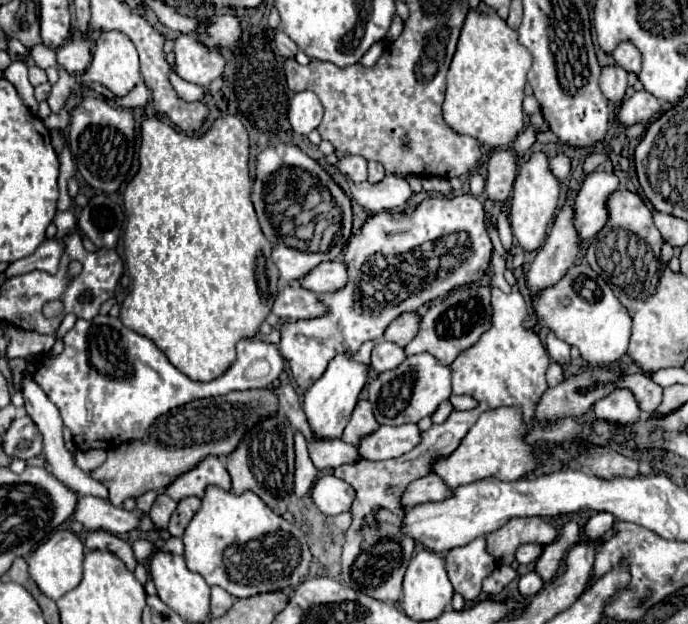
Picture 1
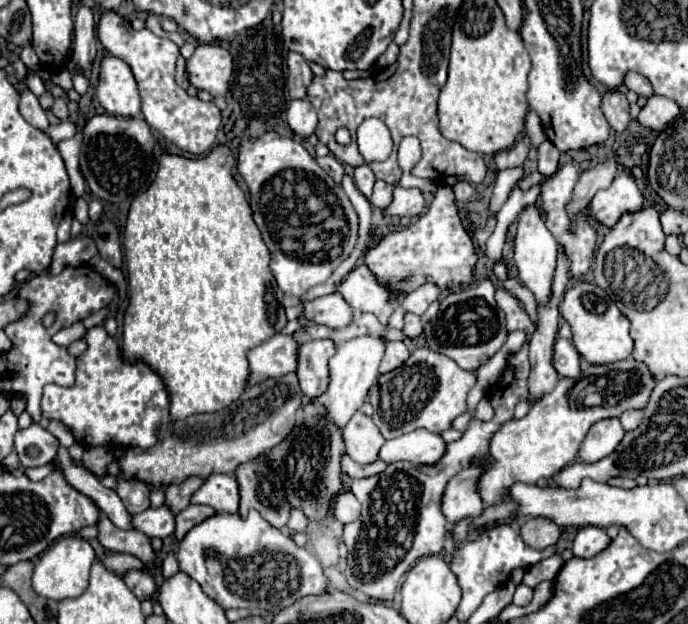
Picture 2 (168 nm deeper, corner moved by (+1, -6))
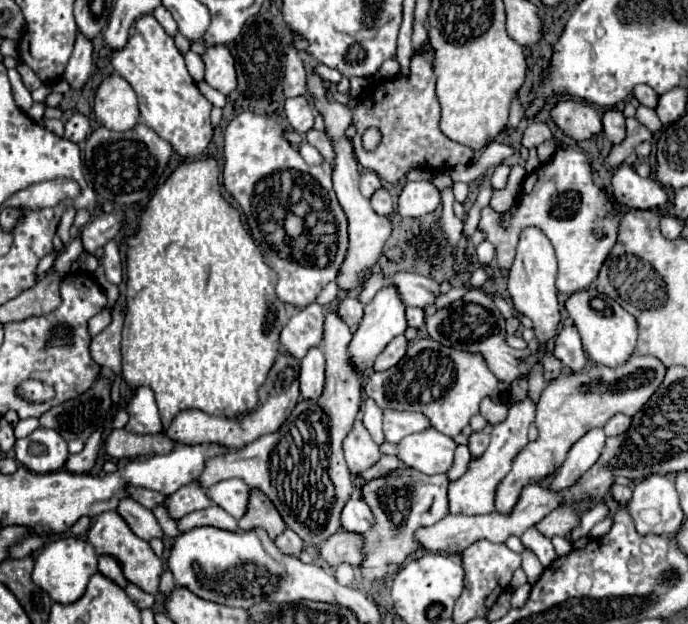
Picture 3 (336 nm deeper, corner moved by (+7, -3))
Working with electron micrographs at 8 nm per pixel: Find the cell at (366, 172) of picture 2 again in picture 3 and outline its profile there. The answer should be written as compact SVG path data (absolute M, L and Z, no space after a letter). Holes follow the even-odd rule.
M376 172L362 174L362 178L360 178L360 192L362 192L364 198L370 198L378 188L382 188L382 182L380 182Z

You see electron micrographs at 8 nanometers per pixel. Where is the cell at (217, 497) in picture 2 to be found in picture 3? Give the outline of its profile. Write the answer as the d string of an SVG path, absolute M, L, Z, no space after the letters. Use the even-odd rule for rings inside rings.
M230 478L230 480L222 480L214 486L210 486L208 496L212 502L216 502L228 514L232 514L236 520L240 520L248 510L250 486L240 478Z

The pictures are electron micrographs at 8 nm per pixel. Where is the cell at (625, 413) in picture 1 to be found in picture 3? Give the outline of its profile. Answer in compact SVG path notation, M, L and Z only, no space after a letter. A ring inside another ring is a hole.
M594 428L588 434L584 434L568 452L566 462L562 464L562 468L556 472L550 490L552 492L562 492L570 486L574 486L580 476L590 470L594 466L594 462L600 458L602 448L604 448L606 436L602 428Z

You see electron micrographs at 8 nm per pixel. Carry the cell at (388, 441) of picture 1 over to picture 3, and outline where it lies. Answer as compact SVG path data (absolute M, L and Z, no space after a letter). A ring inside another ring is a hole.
M434 428L424 430L422 434L412 434L398 446L388 442L380 446L382 454L396 454L406 466L428 476L448 472L454 464L454 450L456 442Z

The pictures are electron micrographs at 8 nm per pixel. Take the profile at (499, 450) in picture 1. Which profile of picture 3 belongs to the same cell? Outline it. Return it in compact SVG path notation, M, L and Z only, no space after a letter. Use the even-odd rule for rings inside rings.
M632 356L626 366L608 368L594 364L592 368L574 374L574 378L558 378L558 382L548 382L542 398L536 406L536 428L538 440L528 442L528 446L514 460L508 476L498 484L496 490L496 512L510 514L516 506L522 488L528 484L542 484L552 476L566 460L568 450L578 442L588 430L602 428L614 414L634 416L648 398L662 384L666 366L656 356Z

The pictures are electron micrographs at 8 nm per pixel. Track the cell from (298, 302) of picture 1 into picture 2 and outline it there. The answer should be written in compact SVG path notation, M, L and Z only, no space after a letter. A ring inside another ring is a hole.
M338 293L316 299L304 299L302 307L302 317L306 321L324 325L328 329L342 329L352 321L352 309Z

